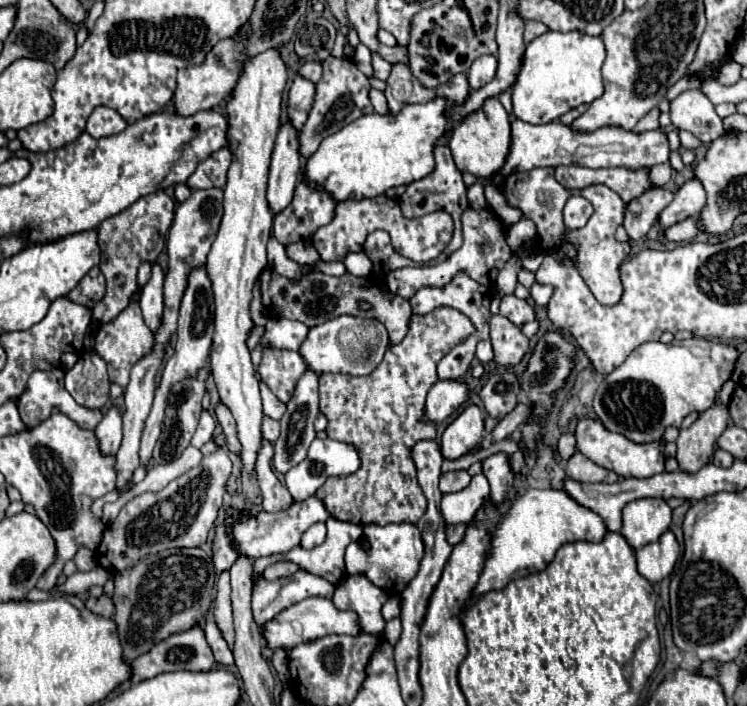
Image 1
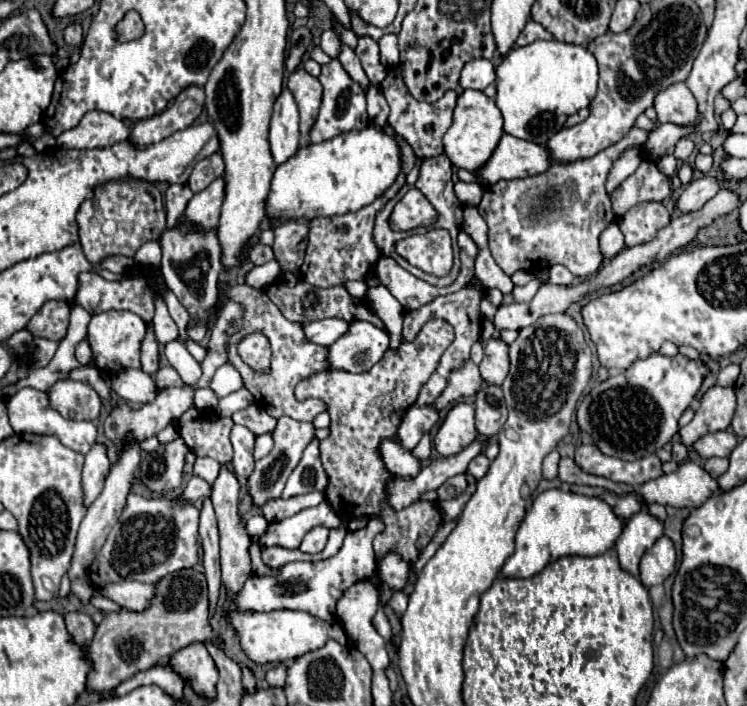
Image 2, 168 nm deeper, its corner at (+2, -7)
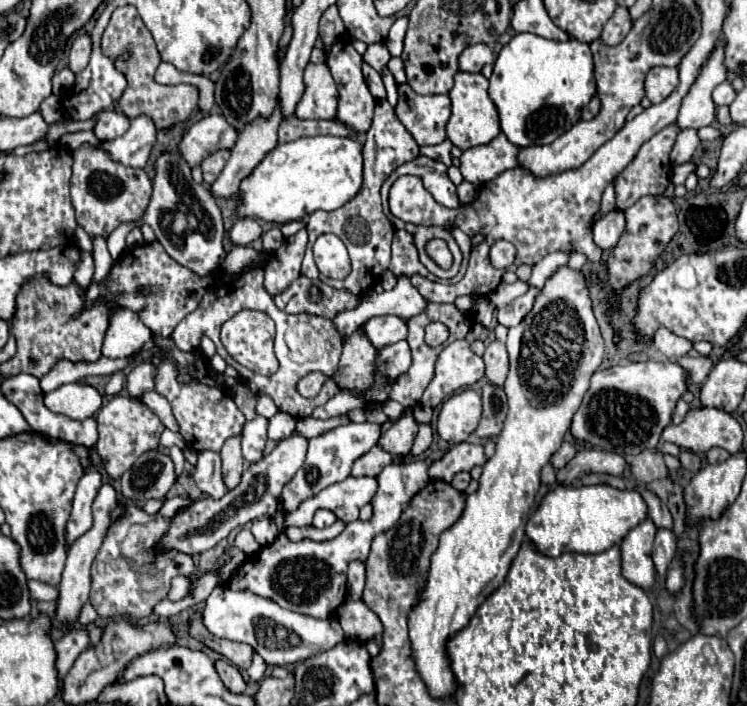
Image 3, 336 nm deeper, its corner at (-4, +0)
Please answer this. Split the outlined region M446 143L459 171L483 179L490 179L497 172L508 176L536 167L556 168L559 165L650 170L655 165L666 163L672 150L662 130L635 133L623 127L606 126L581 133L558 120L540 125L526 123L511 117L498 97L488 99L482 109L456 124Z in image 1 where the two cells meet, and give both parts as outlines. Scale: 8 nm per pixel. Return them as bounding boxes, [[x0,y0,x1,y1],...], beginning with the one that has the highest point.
[[446,97,511,179],[498,117,672,176]]

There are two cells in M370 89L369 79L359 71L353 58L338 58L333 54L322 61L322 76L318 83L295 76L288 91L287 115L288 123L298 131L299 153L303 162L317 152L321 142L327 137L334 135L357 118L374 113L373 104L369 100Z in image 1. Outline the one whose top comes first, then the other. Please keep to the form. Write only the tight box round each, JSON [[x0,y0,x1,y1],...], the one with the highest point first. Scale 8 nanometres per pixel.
[[298,54,374,162],[288,76,316,132]]

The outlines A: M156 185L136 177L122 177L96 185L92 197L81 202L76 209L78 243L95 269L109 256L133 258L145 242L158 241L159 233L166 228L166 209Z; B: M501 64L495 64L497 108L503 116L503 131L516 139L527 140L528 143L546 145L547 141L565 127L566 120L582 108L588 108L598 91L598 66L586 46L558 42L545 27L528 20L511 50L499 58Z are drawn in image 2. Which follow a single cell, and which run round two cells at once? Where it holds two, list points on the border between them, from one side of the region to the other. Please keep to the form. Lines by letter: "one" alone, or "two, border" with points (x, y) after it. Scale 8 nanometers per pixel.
A: one
B: two, border (554, 39), (535, 39), (524, 45), (515, 46)

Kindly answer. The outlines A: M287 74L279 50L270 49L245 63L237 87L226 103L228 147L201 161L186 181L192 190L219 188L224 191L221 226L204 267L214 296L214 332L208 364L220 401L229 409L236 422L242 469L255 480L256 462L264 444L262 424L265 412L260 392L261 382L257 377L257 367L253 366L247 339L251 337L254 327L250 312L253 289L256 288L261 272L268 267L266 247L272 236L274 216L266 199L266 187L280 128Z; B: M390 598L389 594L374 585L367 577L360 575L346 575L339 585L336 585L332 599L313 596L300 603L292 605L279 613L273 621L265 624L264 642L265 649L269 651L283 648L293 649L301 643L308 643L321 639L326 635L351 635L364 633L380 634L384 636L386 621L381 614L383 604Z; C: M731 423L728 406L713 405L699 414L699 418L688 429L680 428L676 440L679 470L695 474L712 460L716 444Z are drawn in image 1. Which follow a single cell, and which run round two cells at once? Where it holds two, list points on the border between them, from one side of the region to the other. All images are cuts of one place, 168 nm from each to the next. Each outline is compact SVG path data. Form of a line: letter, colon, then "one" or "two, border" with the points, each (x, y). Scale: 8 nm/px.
A: two, border (227, 147), (232, 151), (231, 161), (226, 173), (226, 182), (222, 189)
B: two, border (332, 599), (332, 602), (339, 608), (351, 609), (358, 616), (361, 630)
C: one

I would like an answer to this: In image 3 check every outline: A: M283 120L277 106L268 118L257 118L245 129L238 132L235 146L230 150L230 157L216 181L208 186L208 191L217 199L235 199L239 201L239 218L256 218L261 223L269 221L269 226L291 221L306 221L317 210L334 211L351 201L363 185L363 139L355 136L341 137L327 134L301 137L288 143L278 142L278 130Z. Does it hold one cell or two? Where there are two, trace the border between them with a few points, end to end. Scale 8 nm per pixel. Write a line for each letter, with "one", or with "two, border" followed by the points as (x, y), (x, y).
A: two, border (278, 142), (264, 155), (252, 172), (241, 181), (237, 187), (238, 199)

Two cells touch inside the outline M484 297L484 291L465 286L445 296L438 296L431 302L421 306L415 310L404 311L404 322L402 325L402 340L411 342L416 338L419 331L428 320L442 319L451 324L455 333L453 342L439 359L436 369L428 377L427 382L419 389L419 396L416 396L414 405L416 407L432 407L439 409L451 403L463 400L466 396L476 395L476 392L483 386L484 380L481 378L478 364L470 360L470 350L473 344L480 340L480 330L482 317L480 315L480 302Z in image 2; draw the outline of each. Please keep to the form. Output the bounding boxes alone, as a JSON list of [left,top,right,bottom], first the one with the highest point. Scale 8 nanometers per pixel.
[[402,286,484,407],[432,359,484,410]]

